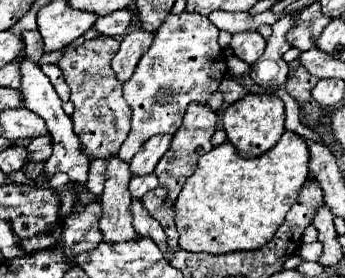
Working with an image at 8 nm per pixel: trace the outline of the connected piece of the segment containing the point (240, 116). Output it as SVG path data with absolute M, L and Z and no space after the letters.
M247 94L241 100L233 102L223 114L223 130L227 132L227 140L239 150L243 156L259 156L277 144L281 134L285 132L285 104L275 94Z

